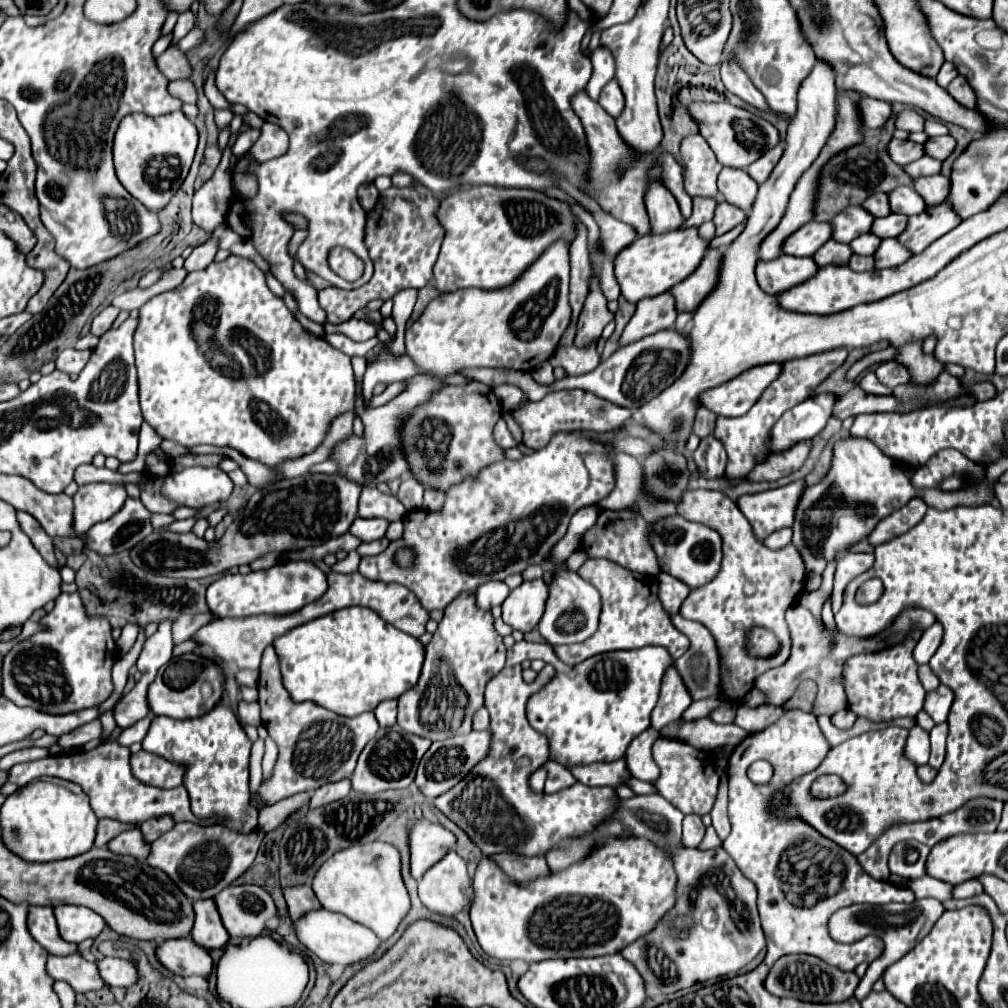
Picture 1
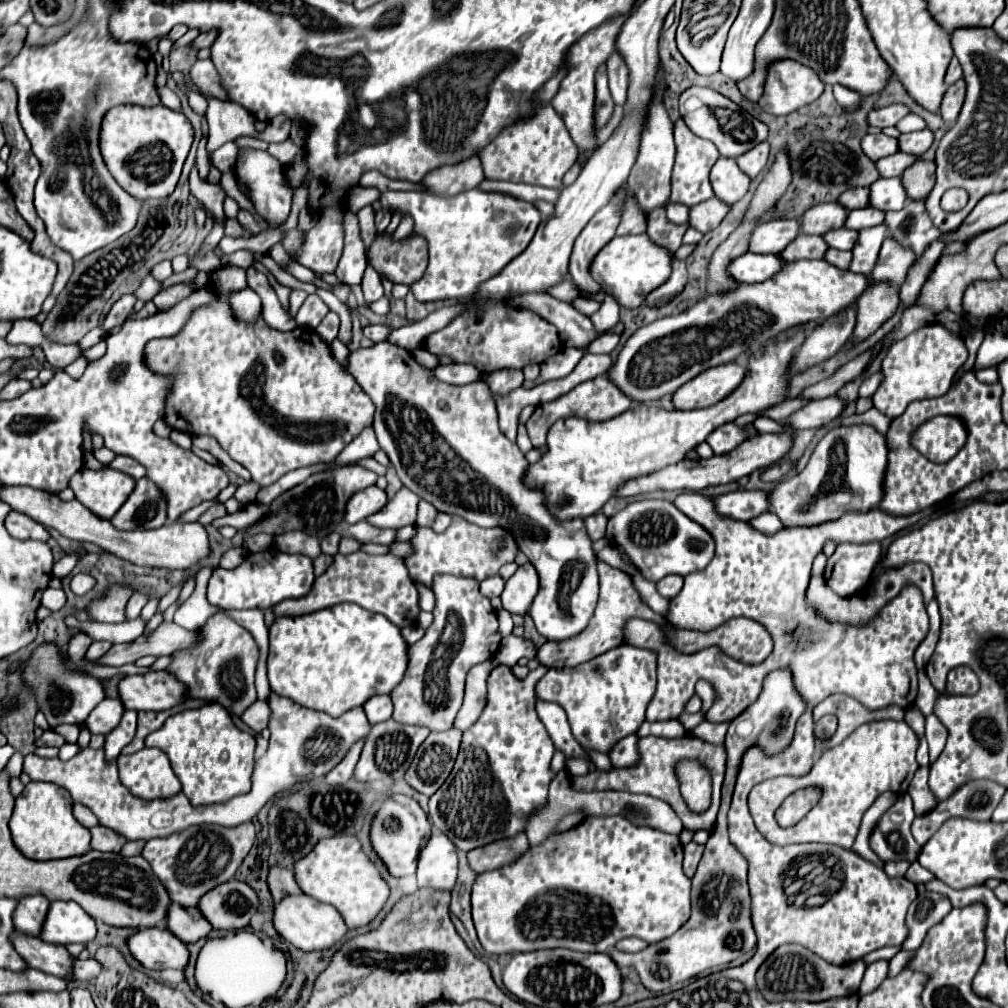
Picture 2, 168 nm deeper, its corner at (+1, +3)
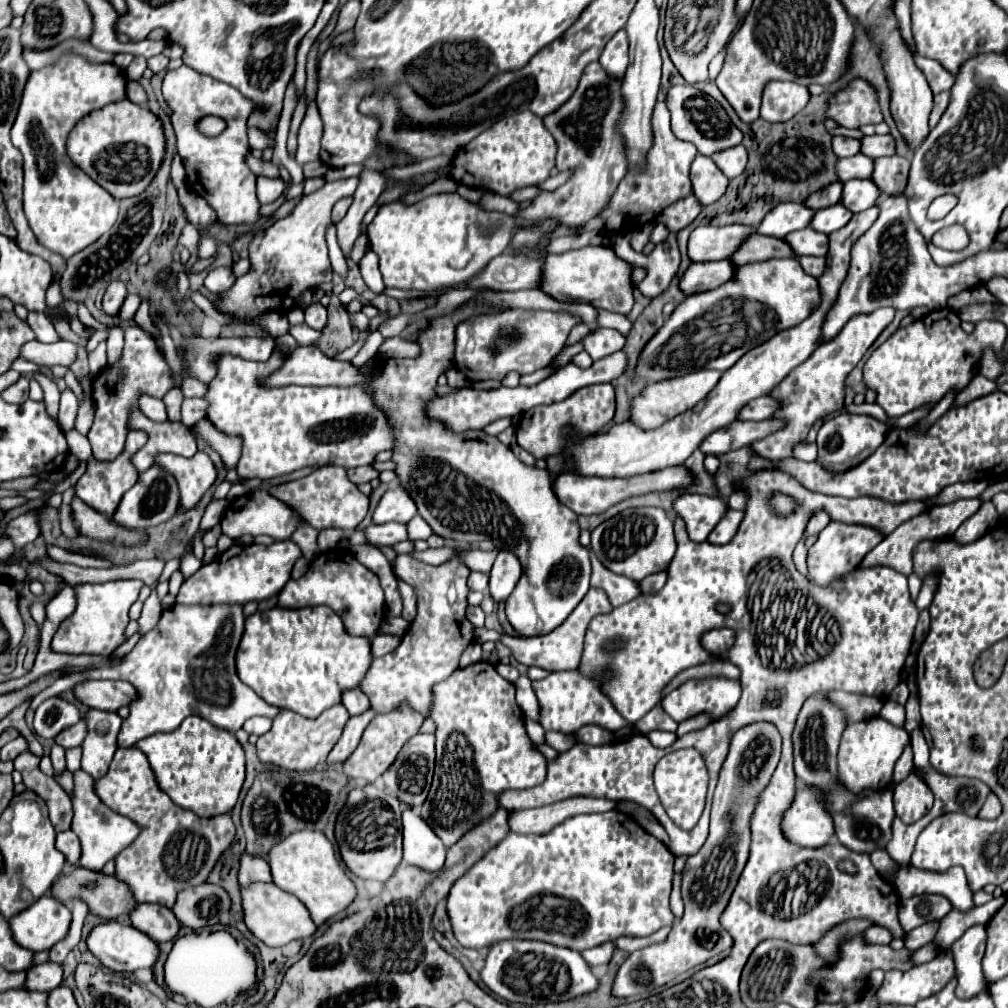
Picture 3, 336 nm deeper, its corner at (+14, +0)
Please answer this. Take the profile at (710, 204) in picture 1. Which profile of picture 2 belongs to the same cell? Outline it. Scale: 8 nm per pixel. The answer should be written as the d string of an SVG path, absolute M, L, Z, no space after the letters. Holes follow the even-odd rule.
M655 209L647 215L647 235L655 245L661 245L669 251L677 251L681 245L681 237L689 225L671 225L665 223L665 211Z

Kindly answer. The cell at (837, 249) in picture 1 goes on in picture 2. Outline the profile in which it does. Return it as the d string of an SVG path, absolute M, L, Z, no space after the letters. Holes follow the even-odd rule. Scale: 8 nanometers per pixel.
M799 233L779 255L785 261L799 261L799 259L823 259L827 251L827 245L817 235L805 235Z

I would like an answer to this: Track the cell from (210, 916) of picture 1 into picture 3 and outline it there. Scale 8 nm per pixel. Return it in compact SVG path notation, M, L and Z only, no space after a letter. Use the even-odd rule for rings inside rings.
M138 904L136 912L130 914L132 926L148 934L156 942L168 942L178 936L180 922L172 910L160 904Z

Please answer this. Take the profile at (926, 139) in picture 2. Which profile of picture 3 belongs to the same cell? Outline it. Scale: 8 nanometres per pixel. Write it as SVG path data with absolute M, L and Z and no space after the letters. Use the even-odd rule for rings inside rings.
M864 136L862 138L862 154L880 158L880 156L894 156L896 154L896 140L886 136Z

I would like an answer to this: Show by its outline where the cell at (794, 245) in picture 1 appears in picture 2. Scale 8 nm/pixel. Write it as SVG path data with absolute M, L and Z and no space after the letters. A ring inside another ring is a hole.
M771 219L759 223L751 233L749 251L751 253L781 253L787 243L791 243L799 235L799 221L795 219Z

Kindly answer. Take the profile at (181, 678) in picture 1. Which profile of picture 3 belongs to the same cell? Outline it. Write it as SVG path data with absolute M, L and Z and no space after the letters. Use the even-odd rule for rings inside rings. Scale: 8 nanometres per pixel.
M90 680L76 684L74 694L90 708L116 712L122 706L132 704L138 698L138 692L132 684L122 680Z

